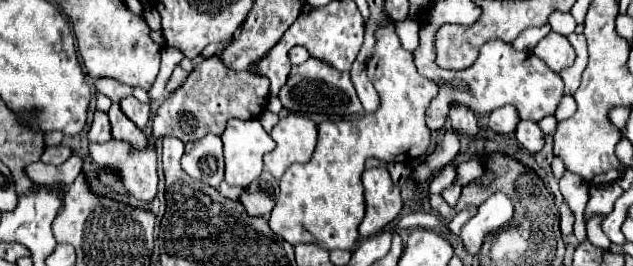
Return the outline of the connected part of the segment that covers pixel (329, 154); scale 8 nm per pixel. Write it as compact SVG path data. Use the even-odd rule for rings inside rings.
M386 16L386 24L376 30L376 46L374 54L367 62L366 72L370 82L374 84L376 92L380 94L380 108L374 114L366 114L360 119L325 120L318 126L318 146L314 150L314 156L306 164L292 164L286 174L280 180L280 196L276 200L276 206L270 216L270 228L274 234L282 236L290 244L316 244L324 250L352 250L358 242L358 226L364 218L364 192L362 192L362 182L360 176L364 172L364 162L366 158L374 156L384 162L402 162L406 160L416 160L422 156L432 140L432 132L424 124L424 112L430 104L430 100L436 96L438 86L422 78L414 66L414 56L406 52L400 46L400 40L394 30L394 20Z

